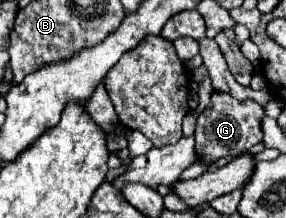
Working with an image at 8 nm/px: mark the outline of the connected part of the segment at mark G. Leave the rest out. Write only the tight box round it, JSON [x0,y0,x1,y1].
[196,92,264,164]

